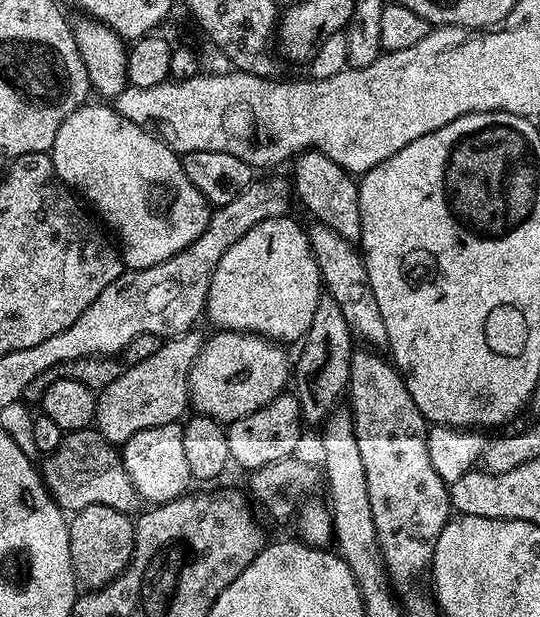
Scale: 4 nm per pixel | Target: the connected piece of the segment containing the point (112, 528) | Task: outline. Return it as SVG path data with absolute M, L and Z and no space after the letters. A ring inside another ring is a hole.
M94 504L71 515L68 523L70 532L70 560L76 573L76 581L84 588L107 586L127 568L134 552L136 528L129 515L109 506Z

